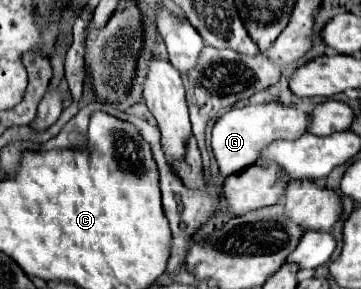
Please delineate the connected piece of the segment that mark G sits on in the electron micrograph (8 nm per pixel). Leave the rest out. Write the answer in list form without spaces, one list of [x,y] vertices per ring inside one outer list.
[[[269,102],[269,104],[255,104],[255,106],[243,106],[243,108],[233,108],[227,114],[223,114],[215,126],[213,126],[213,154],[217,158],[219,170],[223,176],[235,174],[245,170],[247,166],[255,164],[261,156],[261,150],[269,146],[273,140],[295,140],[307,134],[309,128],[309,114],[283,106],[279,102]]]

